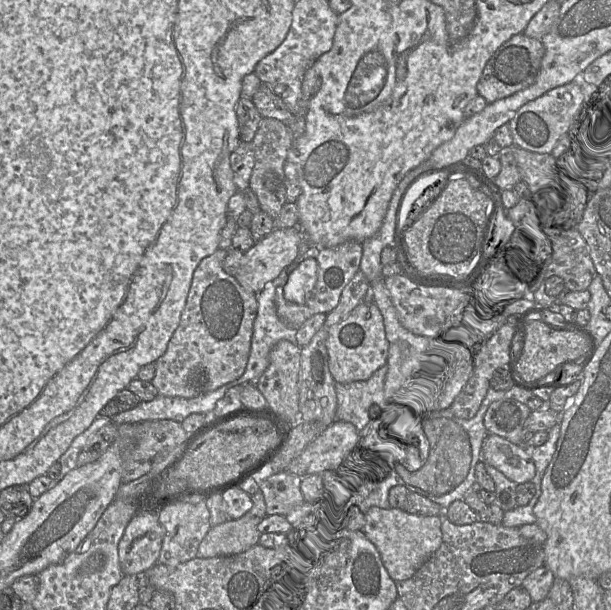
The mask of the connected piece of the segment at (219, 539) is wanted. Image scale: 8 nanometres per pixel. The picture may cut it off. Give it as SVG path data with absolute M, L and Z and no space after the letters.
M262 492L251 495L251 509L238 519L214 525L201 541L197 557L210 558L244 552L259 543L259 523L267 516Z

